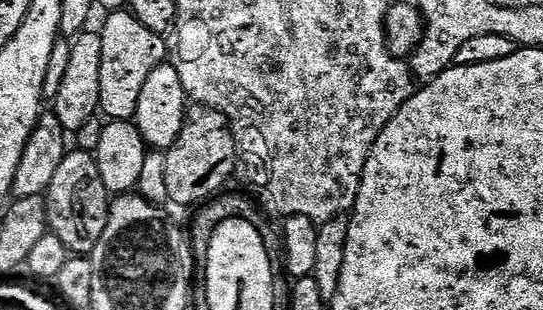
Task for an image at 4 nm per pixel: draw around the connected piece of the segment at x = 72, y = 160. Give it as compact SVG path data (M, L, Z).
M68 151L58 166L58 171L51 179L46 192L48 202L48 227L51 233L58 235L67 247L69 254L90 255L102 239L102 231L106 231L108 214L110 212L110 194L106 191L106 183L102 183L102 175L98 175L98 163L95 156L83 151Z

